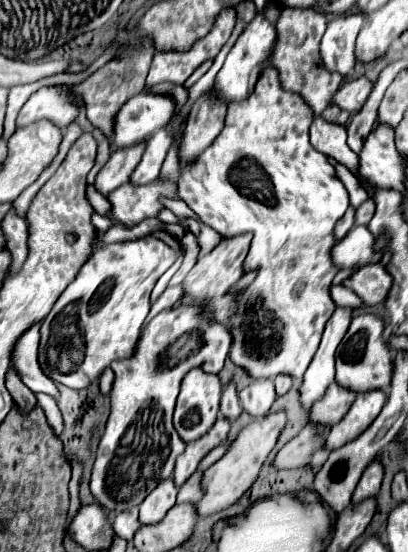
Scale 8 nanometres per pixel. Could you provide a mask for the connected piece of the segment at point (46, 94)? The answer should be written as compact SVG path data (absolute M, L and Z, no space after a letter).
M42 87L38 89L20 109L16 125L30 125L38 119L54 121L58 127L68 127L78 115L74 99L62 87Z

